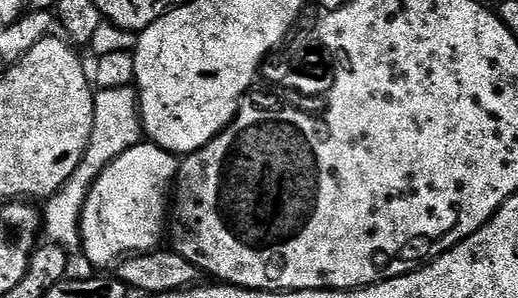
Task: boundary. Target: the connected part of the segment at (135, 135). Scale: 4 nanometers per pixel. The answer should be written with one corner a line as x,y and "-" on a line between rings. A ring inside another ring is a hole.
130,86
99,89
95,93
93,106
92,136
89,137
88,148
85,156
72,172
72,176
61,186
60,189
47,199
43,207
43,229
45,237
51,243
65,248
71,256
79,255
82,251
81,220
83,208
87,202
96,179
104,170
130,147
138,145
143,133
141,123
141,111
138,105
137,91

